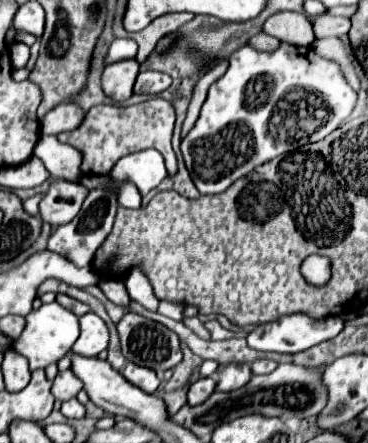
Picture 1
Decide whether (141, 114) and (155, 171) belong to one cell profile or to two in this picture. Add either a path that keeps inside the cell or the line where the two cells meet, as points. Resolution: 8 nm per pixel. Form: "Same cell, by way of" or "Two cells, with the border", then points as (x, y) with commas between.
Two cells, with the border (102, 175), (108, 174), (113, 169), (113, 166), (125, 156), (135, 152), (155, 149), (163, 155), (168, 177)

